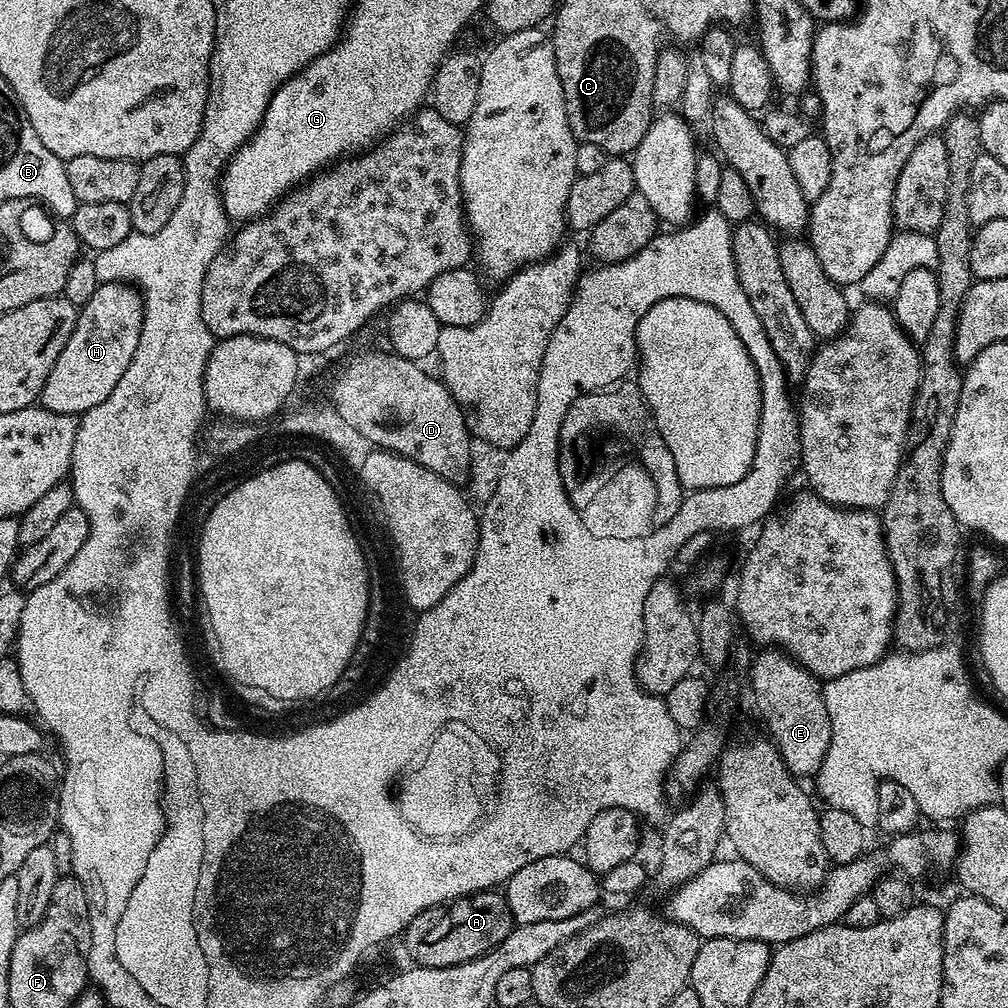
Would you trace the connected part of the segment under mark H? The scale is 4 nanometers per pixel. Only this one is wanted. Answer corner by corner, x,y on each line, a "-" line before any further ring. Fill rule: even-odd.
118,280
100,283
98,290
94,290
94,298
77,311
74,330
40,391
39,407
79,418
94,410
94,406
102,406
110,398
110,390
126,374
134,350
138,350
143,321
144,297
133,285

